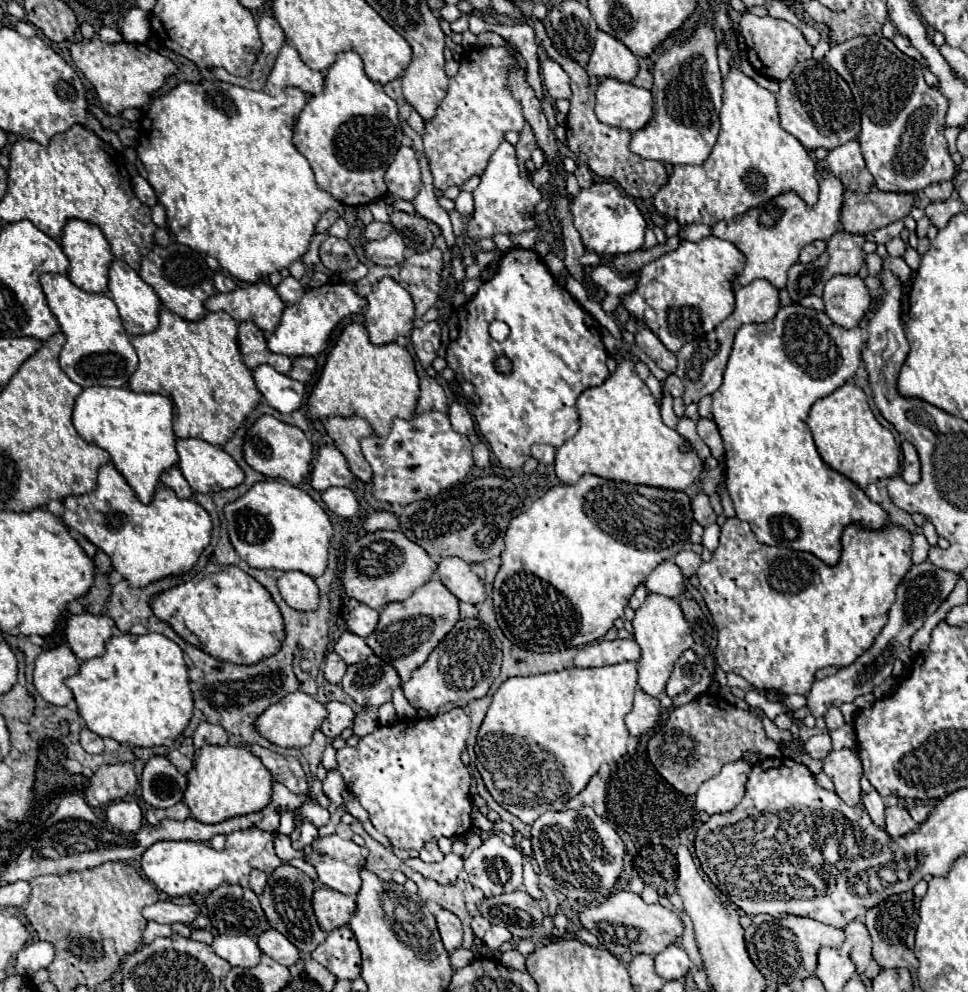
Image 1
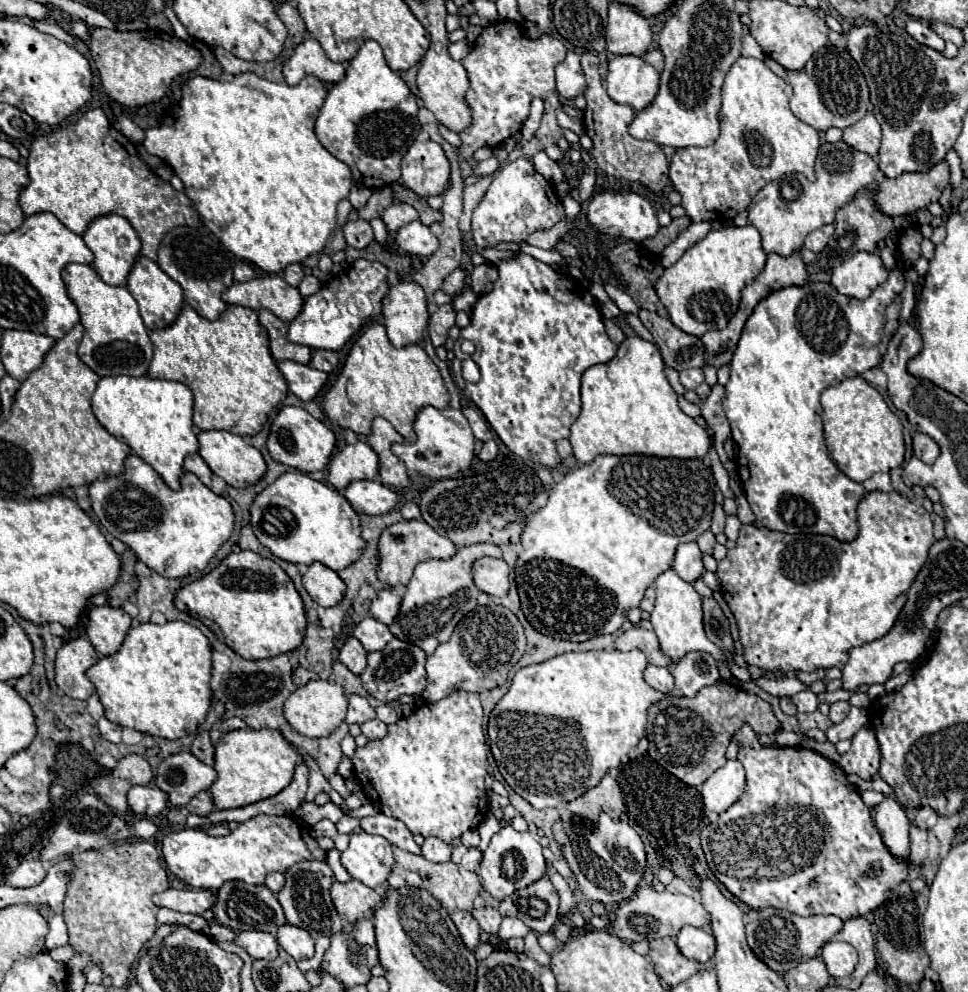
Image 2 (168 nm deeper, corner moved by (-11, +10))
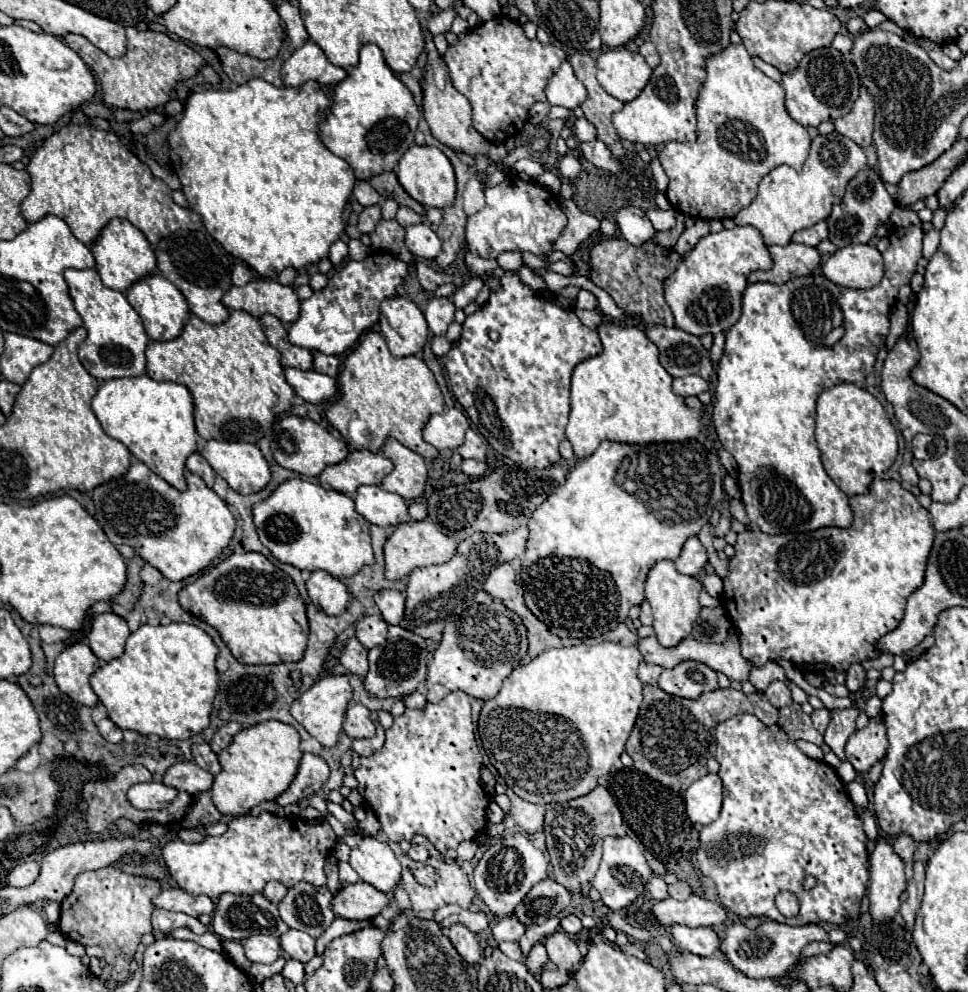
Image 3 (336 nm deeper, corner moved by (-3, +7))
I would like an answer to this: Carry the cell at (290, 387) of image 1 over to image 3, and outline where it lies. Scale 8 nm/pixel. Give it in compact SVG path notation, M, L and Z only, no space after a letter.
M286 369L286 381L294 387L296 395L306 399L308 403L324 403L336 395L336 379L318 373L318 371L302 371L302 369Z

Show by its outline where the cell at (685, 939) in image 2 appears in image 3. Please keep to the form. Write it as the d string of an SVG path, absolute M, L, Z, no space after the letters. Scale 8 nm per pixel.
M674 925L672 927L672 941L694 955L700 957L710 957L712 953L716 953L720 939L716 935L716 931L712 927L686 927L686 925Z

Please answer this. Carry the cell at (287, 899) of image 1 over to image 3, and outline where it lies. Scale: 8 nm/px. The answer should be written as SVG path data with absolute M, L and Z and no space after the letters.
M300 881L288 889L278 911L292 929L318 937L334 919L332 893L324 887L316 889L314 885Z

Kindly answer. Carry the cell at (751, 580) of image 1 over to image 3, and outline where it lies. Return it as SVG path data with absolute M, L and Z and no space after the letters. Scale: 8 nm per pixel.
M876 479L870 485L868 493L850 497L850 507L854 511L854 523L848 529L822 527L810 533L786 533L786 535L774 535L774 537L762 533L760 529L752 529L738 535L738 541L734 545L734 551L736 551L734 559L728 563L728 577L724 581L724 591L732 591L734 595L736 611L730 617L734 619L734 627L740 637L742 655L754 665L764 665L768 661L776 661L778 657L784 657L802 671L824 671L826 667L832 667L836 671L846 671L852 663L860 663L864 659L876 659L880 655L880 651L876 649L876 641L886 633L894 631L902 621L906 599L924 583L924 571L926 571L928 555L934 543L934 535L936 535L930 521L930 513L918 503L918 499L908 489L904 489L894 479Z

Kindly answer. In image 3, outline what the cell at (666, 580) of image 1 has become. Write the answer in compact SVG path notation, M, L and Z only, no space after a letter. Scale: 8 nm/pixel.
M698 535L690 537L682 549L682 555L674 561L676 569L684 575L692 575L696 577L698 573L704 571L704 565L708 563L708 555L706 555L706 549L704 545L700 543Z

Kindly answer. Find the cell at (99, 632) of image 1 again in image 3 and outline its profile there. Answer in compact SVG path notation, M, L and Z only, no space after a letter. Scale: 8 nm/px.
M116 613L96 615L88 633L88 643L94 655L102 661L118 659L124 653L124 643L130 635L126 621Z

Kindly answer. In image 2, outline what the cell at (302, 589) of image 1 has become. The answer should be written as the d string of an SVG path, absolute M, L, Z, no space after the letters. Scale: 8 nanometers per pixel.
M320 562L308 566L306 574L302 576L302 584L306 592L312 596L312 600L320 606L336 606L342 600L346 588L334 570L326 568Z

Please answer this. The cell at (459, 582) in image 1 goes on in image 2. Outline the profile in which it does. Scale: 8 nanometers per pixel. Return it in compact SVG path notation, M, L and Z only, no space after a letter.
M480 558L472 566L472 576L478 590L490 596L504 596L510 588L508 564L498 558Z

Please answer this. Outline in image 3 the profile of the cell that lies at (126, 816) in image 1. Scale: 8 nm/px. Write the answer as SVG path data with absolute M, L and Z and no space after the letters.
M136 783L128 791L128 799L138 809L166 809L174 799L178 791L164 783Z

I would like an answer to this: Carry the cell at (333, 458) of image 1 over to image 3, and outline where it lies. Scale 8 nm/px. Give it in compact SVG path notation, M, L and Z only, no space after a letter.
M366 449L350 451L348 459L328 465L320 473L320 485L346 495L354 495L360 485L380 485L382 479L394 469L392 461L382 453L374 455Z

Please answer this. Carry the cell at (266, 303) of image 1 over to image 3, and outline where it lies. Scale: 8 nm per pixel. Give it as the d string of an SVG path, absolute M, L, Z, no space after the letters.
M256 279L244 287L230 287L222 303L234 311L242 309L252 317L266 313L278 317L282 323L294 323L300 315L300 299L292 287L280 285L276 279Z

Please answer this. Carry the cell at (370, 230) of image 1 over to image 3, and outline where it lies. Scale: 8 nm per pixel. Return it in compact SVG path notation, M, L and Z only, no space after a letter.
M400 207L400 209L398 209L398 213L396 213L396 221L398 221L402 227L408 227L408 225L422 223L422 221L424 221L424 217L422 217L422 215L418 215L418 213L414 213L414 211L412 211L412 209L408 209L408 207Z

